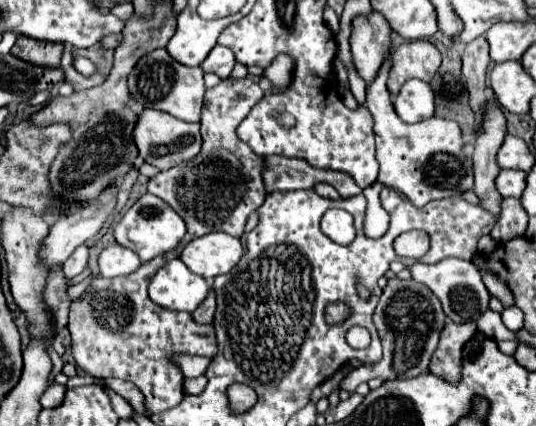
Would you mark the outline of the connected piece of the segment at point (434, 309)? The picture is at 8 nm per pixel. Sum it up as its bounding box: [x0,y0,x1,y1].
[341,278,447,394]

